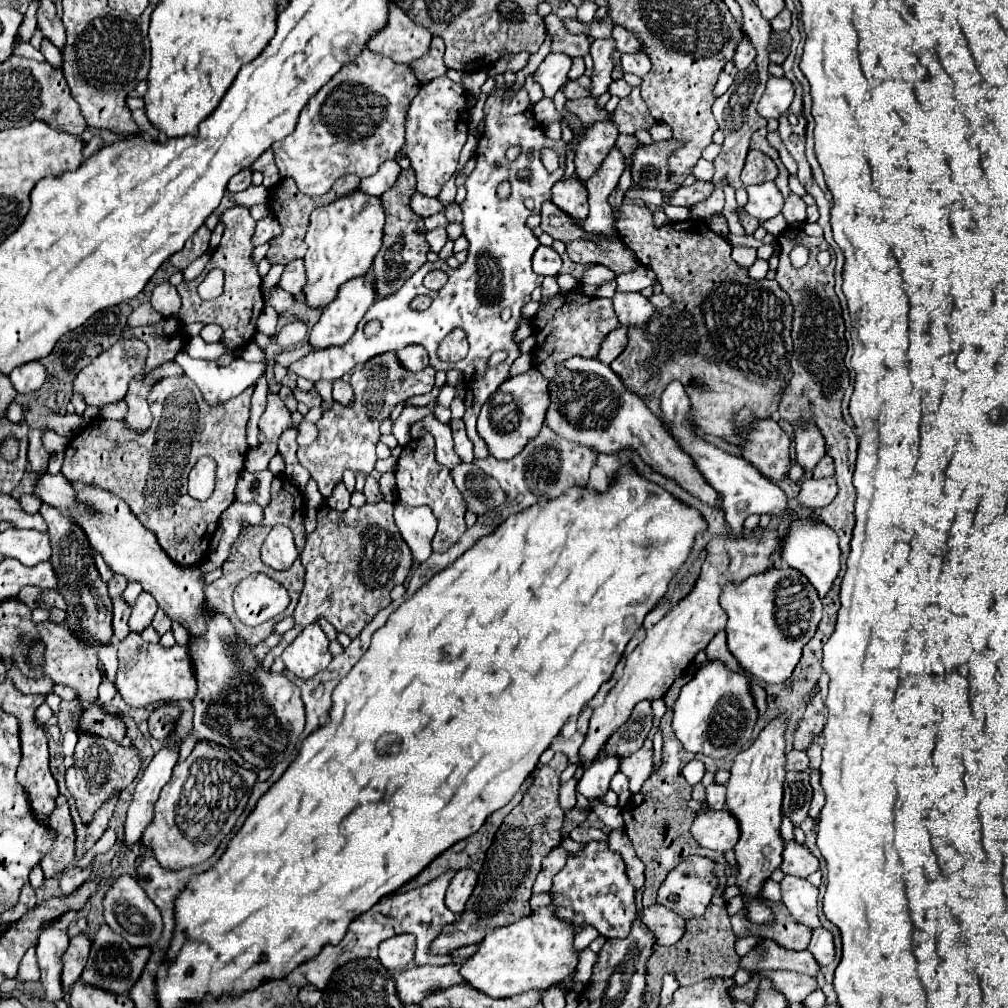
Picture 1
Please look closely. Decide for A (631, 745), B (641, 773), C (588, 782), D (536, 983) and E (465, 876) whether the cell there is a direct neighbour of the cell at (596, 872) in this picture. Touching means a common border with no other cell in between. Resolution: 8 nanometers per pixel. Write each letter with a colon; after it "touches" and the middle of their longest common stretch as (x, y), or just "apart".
A: apart
B: apart
C: apart
D: touches (561, 919)
E: apart

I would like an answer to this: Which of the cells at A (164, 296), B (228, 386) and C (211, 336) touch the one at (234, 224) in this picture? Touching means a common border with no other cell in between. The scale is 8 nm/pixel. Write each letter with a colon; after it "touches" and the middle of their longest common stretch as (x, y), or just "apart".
A: touches (180, 301)
B: touches (225, 364)
C: touches (219, 326)

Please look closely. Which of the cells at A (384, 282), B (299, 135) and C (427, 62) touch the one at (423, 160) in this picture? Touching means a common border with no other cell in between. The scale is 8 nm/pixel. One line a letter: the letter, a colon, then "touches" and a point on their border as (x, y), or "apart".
A: touches (415, 178)
B: touches (405, 118)
C: touches (433, 79)

